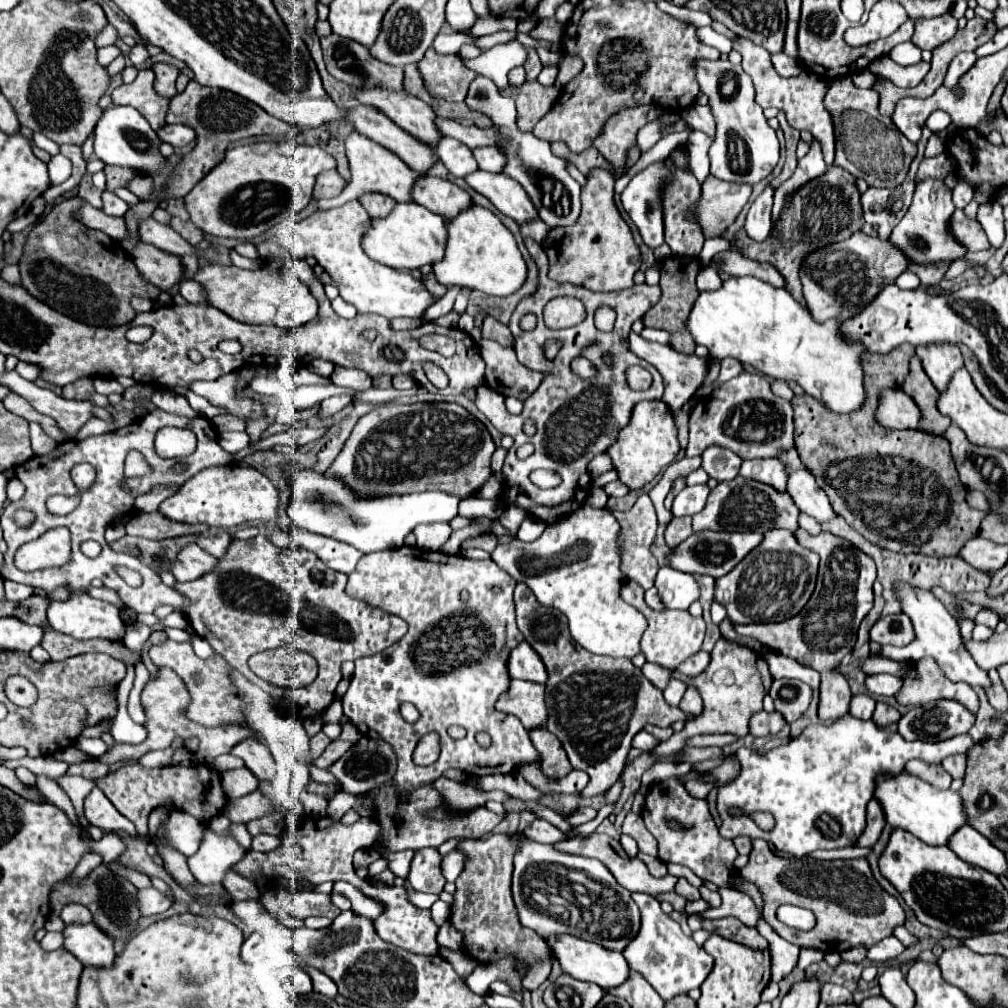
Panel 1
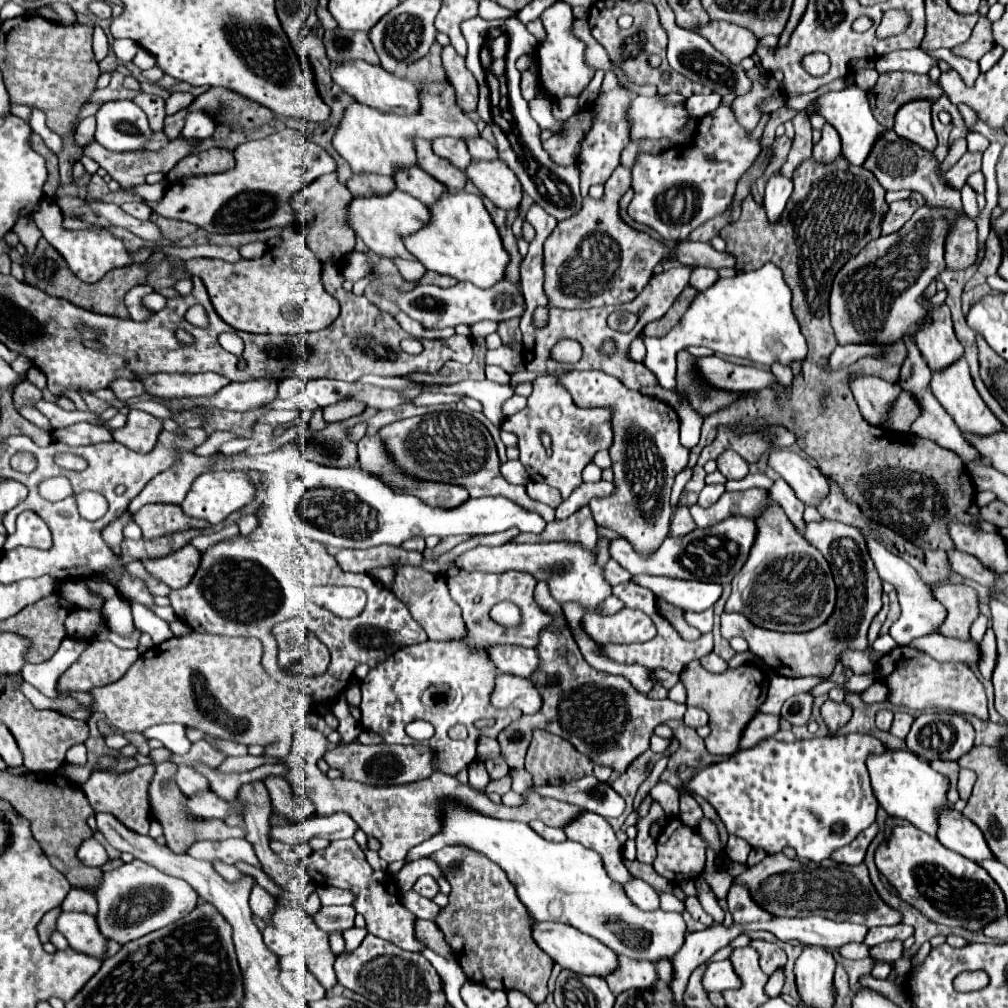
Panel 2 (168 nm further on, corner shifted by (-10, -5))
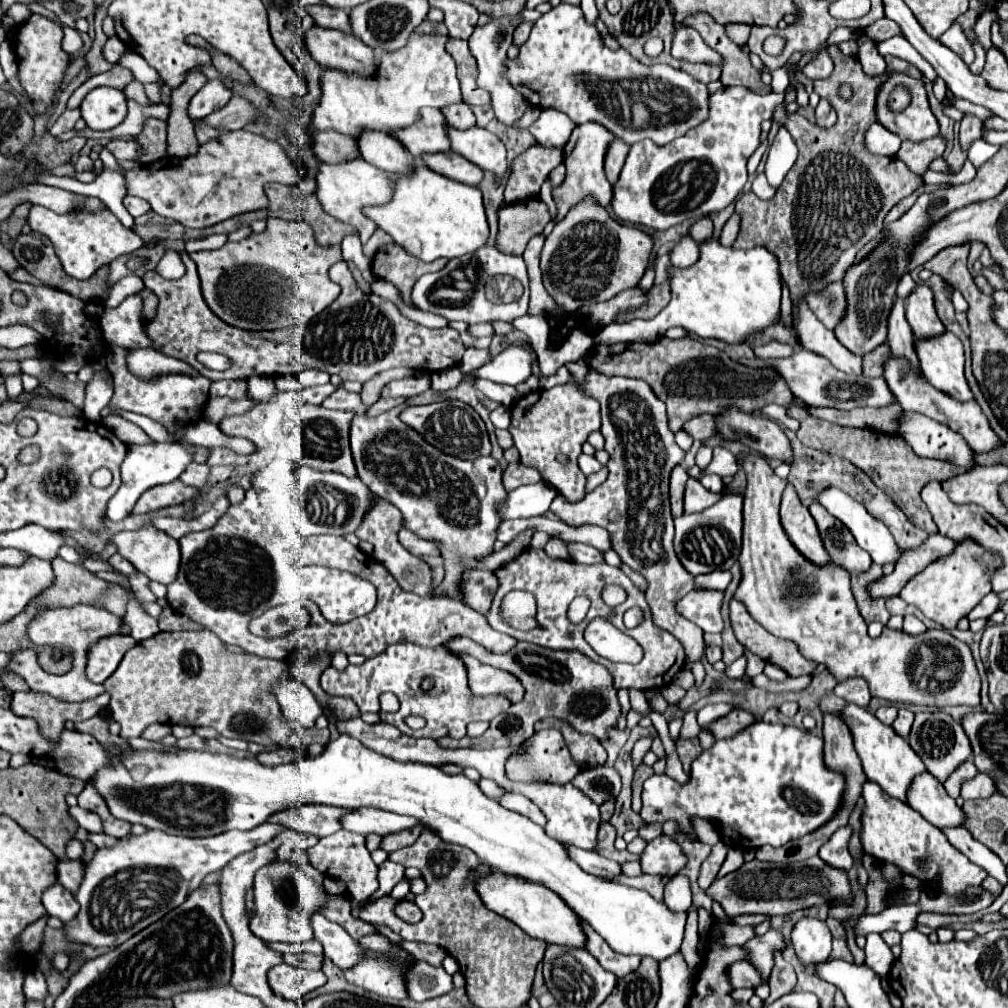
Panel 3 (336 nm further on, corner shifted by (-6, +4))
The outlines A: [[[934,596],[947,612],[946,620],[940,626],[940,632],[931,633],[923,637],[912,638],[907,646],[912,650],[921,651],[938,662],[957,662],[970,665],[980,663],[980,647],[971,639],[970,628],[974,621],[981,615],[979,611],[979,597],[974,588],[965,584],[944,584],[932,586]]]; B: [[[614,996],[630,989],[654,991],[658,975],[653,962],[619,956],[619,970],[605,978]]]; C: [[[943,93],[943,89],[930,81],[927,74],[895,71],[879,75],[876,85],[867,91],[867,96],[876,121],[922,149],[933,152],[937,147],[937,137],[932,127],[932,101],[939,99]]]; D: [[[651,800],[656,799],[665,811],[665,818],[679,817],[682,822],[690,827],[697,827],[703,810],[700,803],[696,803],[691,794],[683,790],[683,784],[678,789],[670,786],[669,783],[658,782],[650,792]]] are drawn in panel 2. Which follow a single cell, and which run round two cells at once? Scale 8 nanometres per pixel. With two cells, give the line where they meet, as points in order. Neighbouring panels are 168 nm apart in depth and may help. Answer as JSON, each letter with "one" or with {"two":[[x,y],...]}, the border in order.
{"A":{"two":[[939,632],[962,639],[970,638]]},"B":"one","C":{"two":[[931,101],[920,98],[906,102],[894,115],[893,129]]},"D":{"two":[[678,789],[678,803],[679,816]]}}

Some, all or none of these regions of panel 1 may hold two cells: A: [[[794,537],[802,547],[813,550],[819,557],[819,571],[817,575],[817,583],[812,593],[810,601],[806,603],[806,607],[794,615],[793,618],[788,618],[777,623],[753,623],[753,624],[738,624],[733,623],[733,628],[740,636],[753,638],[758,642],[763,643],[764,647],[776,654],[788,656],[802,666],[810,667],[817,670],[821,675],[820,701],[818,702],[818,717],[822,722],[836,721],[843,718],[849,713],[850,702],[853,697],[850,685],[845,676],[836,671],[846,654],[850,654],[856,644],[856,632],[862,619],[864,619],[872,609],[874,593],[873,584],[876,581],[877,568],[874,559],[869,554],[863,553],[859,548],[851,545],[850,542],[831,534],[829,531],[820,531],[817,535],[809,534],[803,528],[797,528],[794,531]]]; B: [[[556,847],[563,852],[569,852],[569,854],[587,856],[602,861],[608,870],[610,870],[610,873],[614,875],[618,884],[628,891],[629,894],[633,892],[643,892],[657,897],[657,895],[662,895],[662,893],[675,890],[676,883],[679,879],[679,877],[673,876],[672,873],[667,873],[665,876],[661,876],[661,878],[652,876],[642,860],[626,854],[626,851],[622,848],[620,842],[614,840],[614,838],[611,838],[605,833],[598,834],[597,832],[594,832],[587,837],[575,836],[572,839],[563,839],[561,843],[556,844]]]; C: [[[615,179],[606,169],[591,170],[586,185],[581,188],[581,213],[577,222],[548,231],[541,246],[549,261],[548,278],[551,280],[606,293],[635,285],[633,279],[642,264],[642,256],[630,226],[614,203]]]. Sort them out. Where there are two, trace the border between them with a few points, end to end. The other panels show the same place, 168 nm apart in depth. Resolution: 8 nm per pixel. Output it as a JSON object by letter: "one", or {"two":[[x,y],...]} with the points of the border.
{"A":"one","B":"one","C":"one"}

